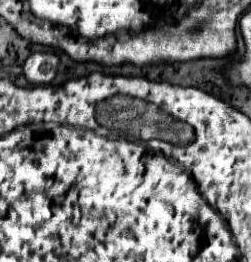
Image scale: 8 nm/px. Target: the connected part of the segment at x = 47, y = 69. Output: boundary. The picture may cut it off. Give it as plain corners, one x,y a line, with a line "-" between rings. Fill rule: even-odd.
35,53
25,61
23,73
31,85
49,85
55,79
57,63
59,63
57,55

